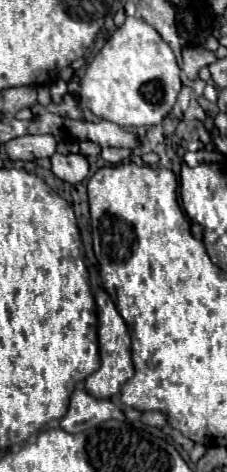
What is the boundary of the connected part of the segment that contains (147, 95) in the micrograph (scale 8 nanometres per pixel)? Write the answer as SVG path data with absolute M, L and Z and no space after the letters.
M128 16L124 24L108 38L84 72L84 96L80 82L80 102L104 120L122 128L160 124L176 104L182 88L180 68L172 48L142 18Z

